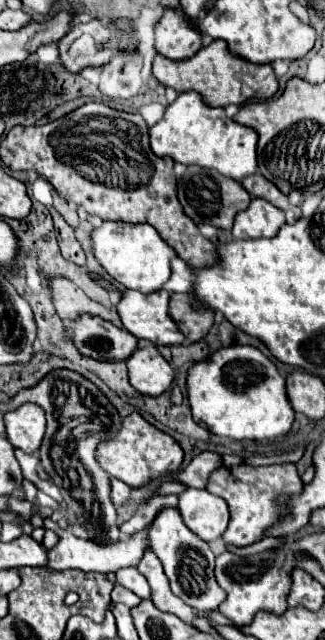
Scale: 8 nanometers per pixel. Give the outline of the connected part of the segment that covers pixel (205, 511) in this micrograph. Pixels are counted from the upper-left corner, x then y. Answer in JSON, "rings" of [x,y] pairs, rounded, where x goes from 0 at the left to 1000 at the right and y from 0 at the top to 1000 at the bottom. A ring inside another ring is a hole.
{"rings":[[[575,763],[551,772],[545,797],[569,822],[618,844],[649,847],[674,841],[705,819],[705,794],[692,781],[643,772],[637,766]]]}

